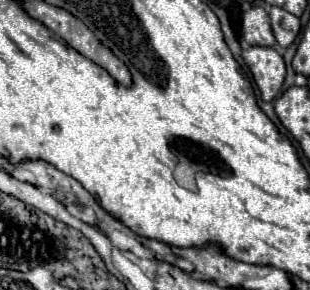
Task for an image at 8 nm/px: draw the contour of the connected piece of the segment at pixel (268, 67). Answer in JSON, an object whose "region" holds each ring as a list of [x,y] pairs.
{"region":[[[249,47],[243,51],[243,61],[253,73],[263,101],[273,101],[285,79],[285,61],[273,47]]]}

